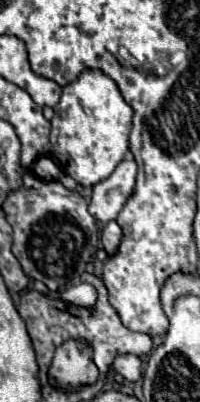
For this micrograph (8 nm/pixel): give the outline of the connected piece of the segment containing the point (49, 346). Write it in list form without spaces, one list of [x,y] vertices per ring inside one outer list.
[[[85,272],[81,278],[83,282],[91,284],[97,290],[97,304],[91,308],[77,308],[59,298],[49,298],[37,290],[21,292],[21,302],[19,302],[17,310],[19,310],[21,318],[25,320],[29,336],[33,340],[39,370],[47,370],[47,362],[51,362],[51,354],[55,354],[55,346],[61,346],[67,338],[87,338],[87,342],[93,346],[95,364],[97,364],[101,376],[107,374],[115,356],[119,356],[119,354],[137,354],[137,356],[149,354],[151,336],[135,334],[119,322],[119,316],[115,314],[115,310],[111,310],[111,304],[107,302],[107,288],[103,286],[103,280],[97,278],[93,272]]]

